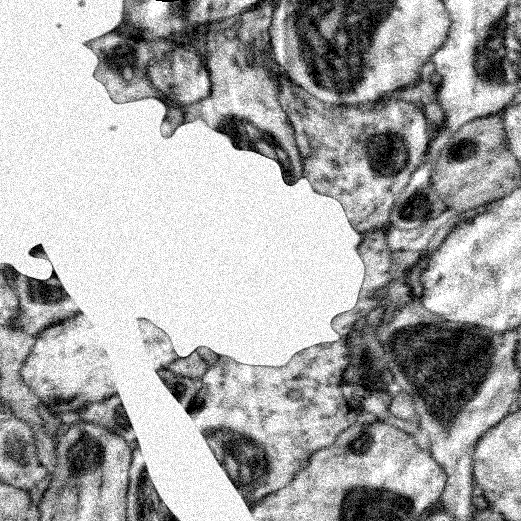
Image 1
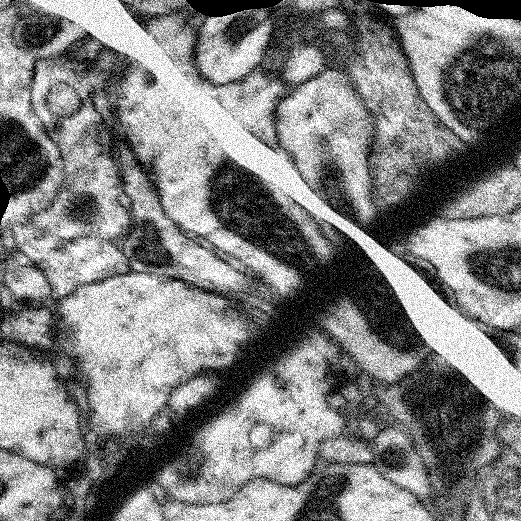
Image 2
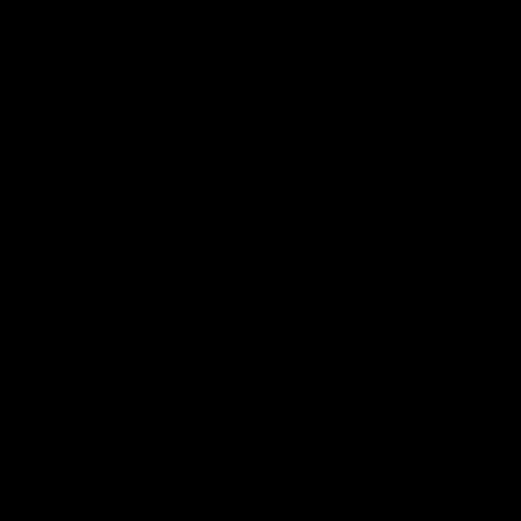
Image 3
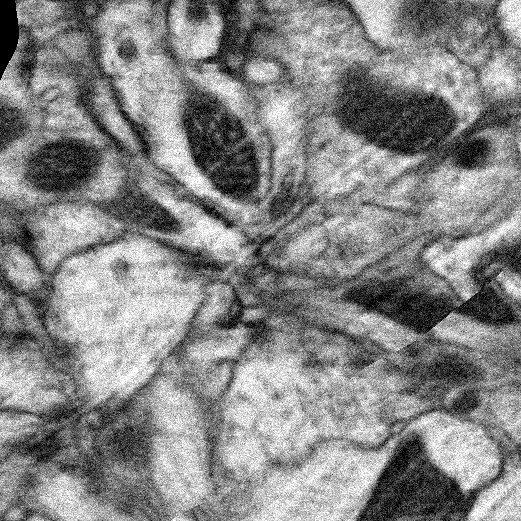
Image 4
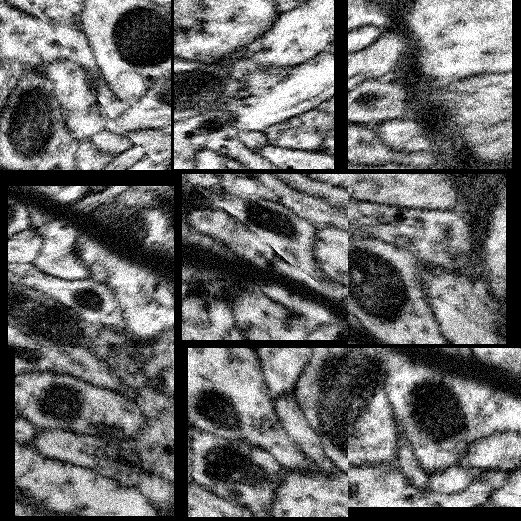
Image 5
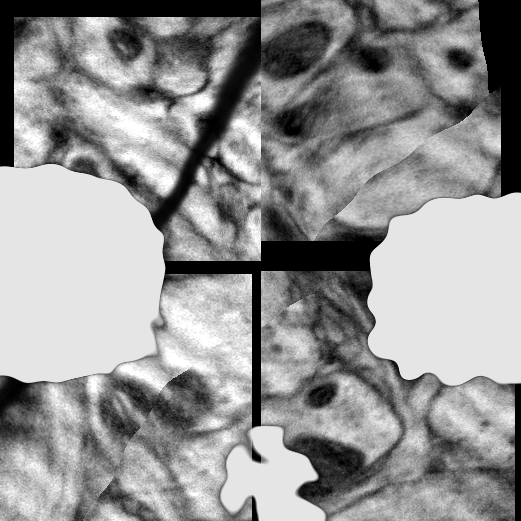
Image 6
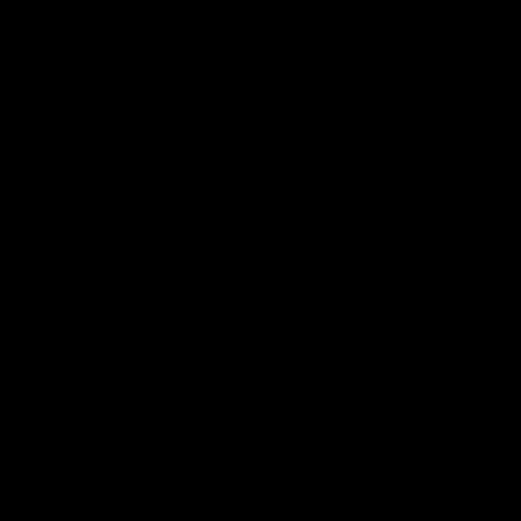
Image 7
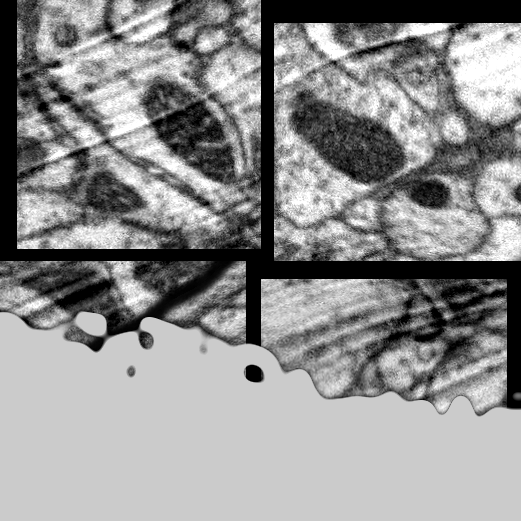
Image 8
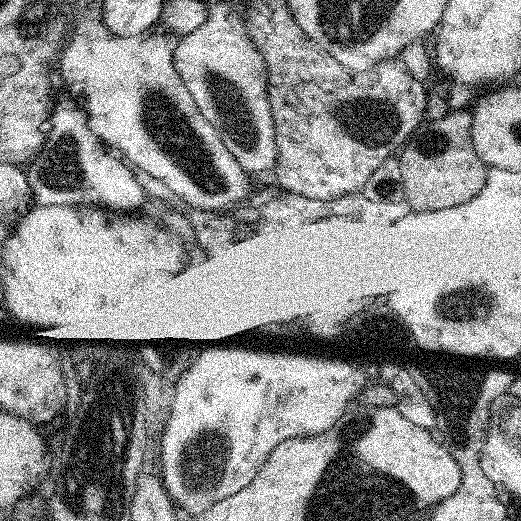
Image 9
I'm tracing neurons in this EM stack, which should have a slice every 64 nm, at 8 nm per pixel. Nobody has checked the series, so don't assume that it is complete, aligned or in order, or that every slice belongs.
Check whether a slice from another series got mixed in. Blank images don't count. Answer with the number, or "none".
5

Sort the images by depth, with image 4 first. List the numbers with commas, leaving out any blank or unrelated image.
4, 8, 2, 9, 6, 1

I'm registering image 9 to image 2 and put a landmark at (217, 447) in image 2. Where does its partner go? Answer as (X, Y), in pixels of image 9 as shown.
(233, 433)

